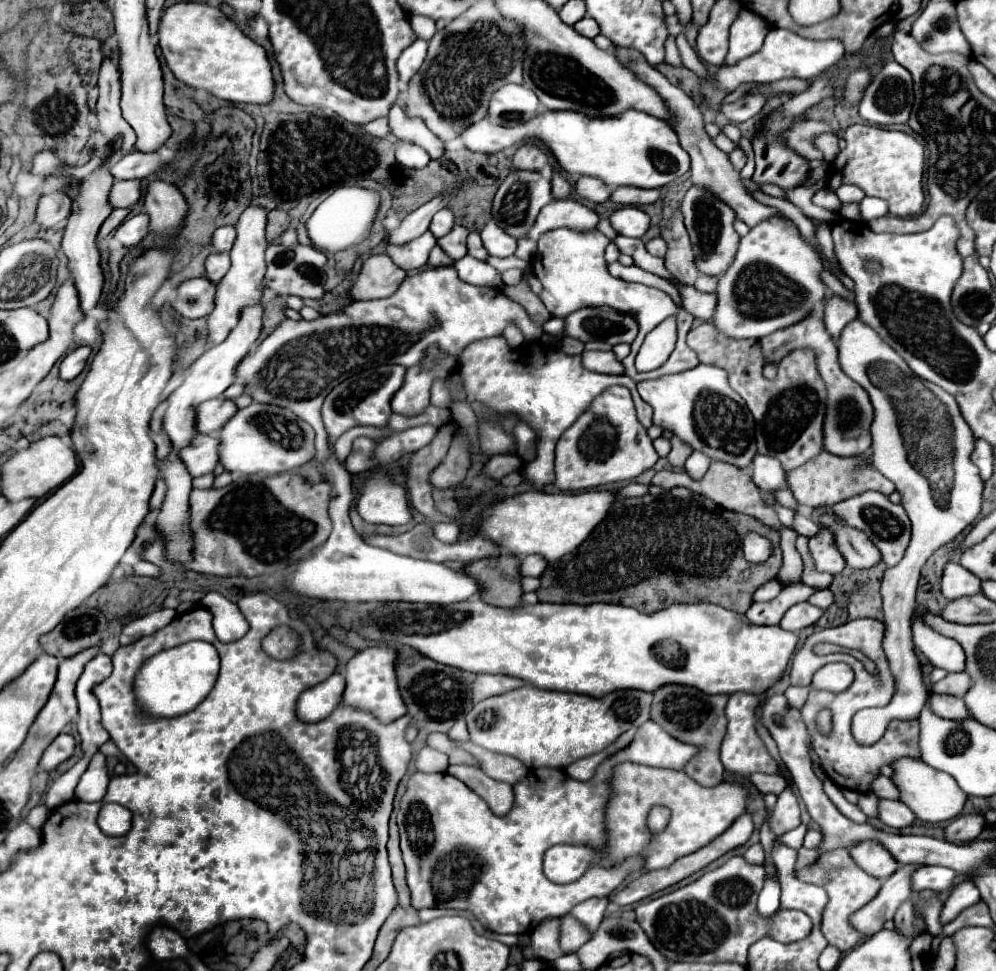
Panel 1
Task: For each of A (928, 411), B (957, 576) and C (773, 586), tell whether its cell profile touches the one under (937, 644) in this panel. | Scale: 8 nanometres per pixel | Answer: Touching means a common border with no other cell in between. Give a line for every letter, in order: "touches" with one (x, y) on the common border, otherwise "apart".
A: touches (911, 628)
B: apart
C: apart

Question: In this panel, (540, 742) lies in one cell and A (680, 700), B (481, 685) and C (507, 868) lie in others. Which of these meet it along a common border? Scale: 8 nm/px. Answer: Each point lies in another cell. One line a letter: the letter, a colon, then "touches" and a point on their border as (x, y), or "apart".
A: touches (650, 706)
B: touches (498, 694)
C: touches (548, 766)

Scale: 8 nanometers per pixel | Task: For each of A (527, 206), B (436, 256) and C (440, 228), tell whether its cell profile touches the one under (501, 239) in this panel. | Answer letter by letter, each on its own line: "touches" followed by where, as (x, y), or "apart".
A: touches (503, 229)
B: apart
C: apart

